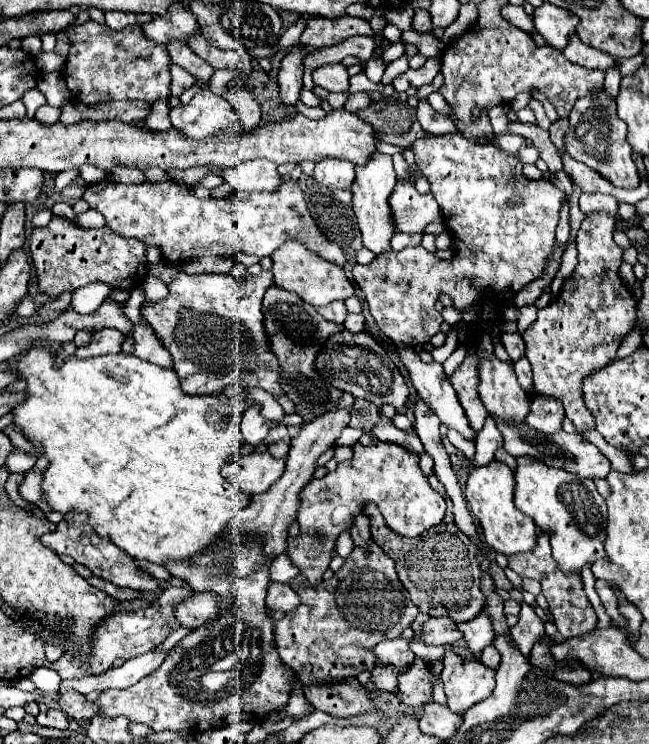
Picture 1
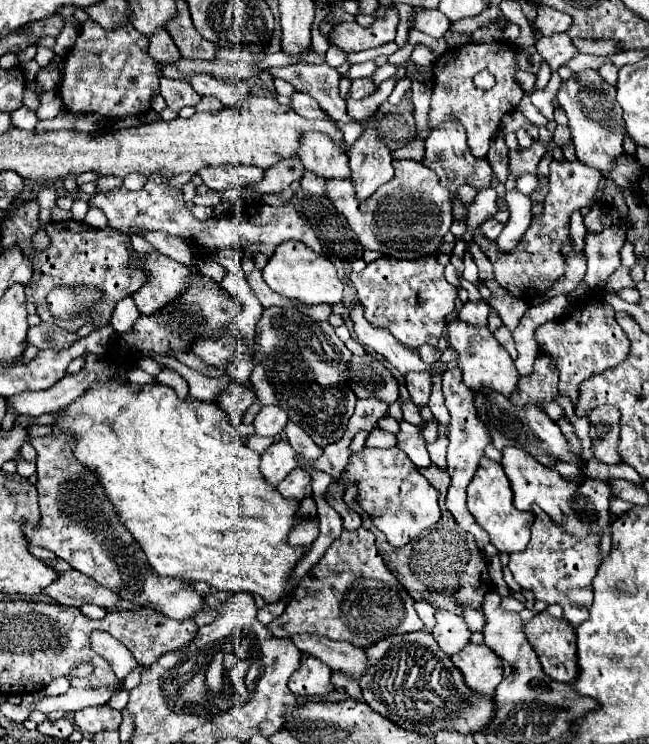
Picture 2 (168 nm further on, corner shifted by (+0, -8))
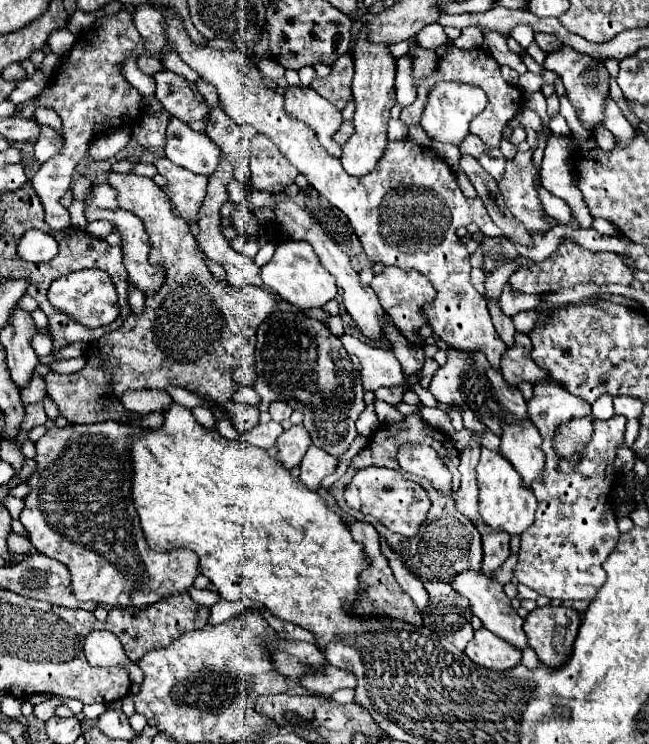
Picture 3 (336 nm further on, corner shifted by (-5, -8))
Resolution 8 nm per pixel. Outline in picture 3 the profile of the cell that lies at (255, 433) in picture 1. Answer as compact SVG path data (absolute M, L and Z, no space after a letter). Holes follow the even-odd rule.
M272 402L268 412L270 412L270 416L272 416L274 422L282 422L282 420L288 420L290 418L292 408L286 402Z

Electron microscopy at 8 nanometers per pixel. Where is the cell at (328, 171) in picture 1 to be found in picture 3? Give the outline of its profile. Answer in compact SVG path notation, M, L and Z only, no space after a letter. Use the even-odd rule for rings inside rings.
M288 88L284 94L284 110L290 118L304 122L314 130L318 142L334 158L342 158L342 146L334 142L334 134L342 124L342 112L314 90Z

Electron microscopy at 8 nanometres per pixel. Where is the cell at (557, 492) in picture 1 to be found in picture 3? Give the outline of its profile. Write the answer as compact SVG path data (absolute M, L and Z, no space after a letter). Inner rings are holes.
M506 426L500 444L502 456L522 476L524 486L530 490L532 482L544 472L546 456L542 450L542 436L536 426Z

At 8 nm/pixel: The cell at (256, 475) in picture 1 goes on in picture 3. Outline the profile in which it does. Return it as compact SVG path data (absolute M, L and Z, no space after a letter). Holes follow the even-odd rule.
M300 424L300 426L292 426L290 430L282 432L280 438L276 440L276 460L282 464L282 468L286 470L292 470L300 464L302 456L306 454L308 446L312 444L306 428Z

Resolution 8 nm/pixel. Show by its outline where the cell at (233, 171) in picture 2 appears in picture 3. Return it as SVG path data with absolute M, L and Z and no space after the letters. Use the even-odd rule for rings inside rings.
M172 118L168 126L166 156L176 164L194 174L210 178L220 166L224 154L218 144L214 144L204 132L190 130L182 120Z

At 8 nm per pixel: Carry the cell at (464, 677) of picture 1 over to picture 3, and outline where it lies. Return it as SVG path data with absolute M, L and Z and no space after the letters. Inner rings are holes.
M486 628L474 632L474 638L468 642L464 652L474 664L488 670L510 670L522 658L522 652L518 652L518 648L506 644L506 640L500 640Z

